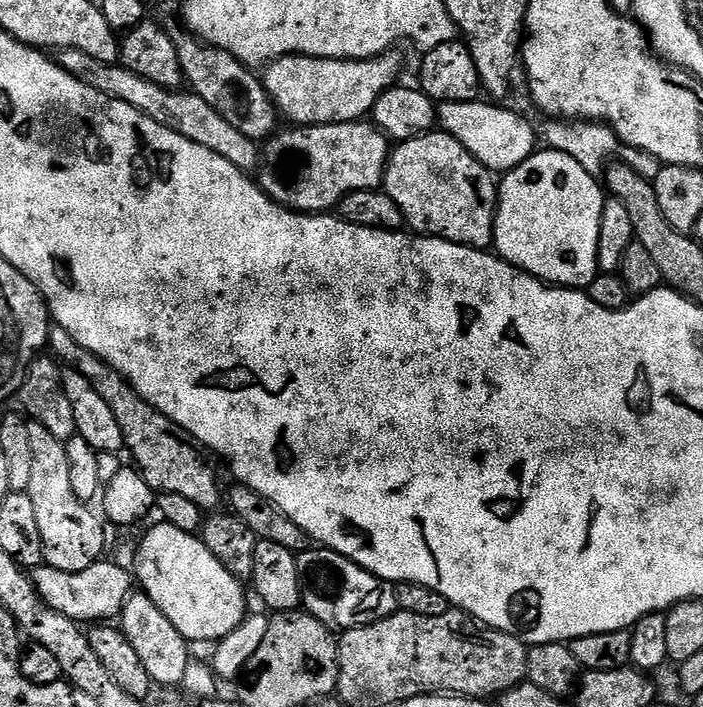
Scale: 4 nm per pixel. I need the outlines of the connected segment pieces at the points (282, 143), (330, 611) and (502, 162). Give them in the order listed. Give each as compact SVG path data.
M353 122L350 124L314 124L292 126L289 132L277 131L262 148L262 163L258 169L260 189L283 208L305 214L328 214L339 205L346 194L358 190L380 188L384 183L384 169L388 166L390 141L375 124Z
M313 546L296 557L300 579L300 602L303 611L309 612L318 622L343 634L352 628L361 628L393 616L398 610L396 584L391 580L367 572L350 558L330 551L323 546Z
M473 102L470 104L440 104L438 124L449 136L454 137L483 168L493 174L503 174L526 162L538 148L538 132L528 120L496 102Z

